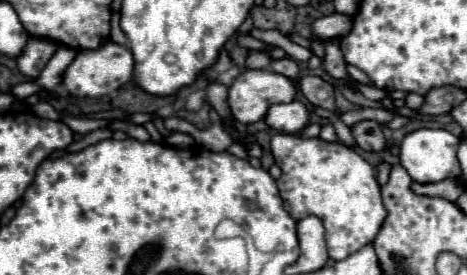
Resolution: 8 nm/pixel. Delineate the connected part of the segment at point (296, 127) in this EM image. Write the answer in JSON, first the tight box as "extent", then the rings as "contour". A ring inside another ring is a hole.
{"extent":[265,102,309,134],"contour":[[[289,102],[289,104],[271,104],[265,114],[267,126],[285,132],[285,134],[297,134],[305,128],[309,122],[309,112],[301,102]]]}

